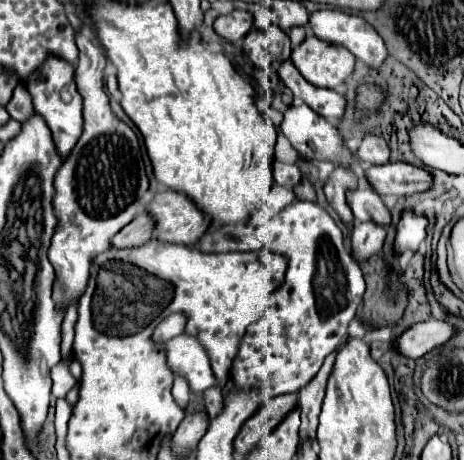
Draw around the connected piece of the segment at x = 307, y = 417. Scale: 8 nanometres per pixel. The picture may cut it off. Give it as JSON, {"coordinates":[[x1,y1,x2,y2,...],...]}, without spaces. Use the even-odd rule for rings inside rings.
{"coordinates":[[333,352,333,356,327,356,327,360,323,362,323,366,315,374,315,378,307,386,303,386,303,390,299,390,299,408,301,408,299,438,301,438,301,444,307,438,315,440,317,416,321,412,321,402,323,402,323,394,325,394,325,386,327,386,327,376,331,374,333,362,335,362,335,352]]}

